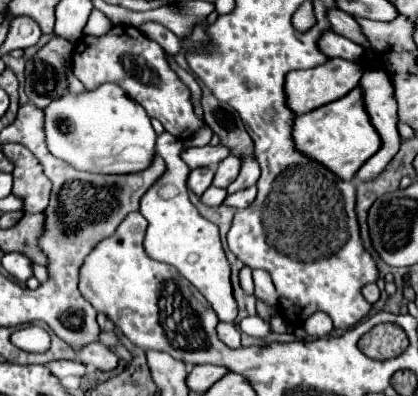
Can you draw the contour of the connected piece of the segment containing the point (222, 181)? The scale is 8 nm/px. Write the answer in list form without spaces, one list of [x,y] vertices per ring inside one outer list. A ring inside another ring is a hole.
[[[230,154],[228,158],[224,158],[220,164],[218,164],[218,168],[216,168],[216,176],[214,176],[214,186],[218,186],[218,188],[228,188],[234,180],[236,180],[236,176],[238,176],[238,172],[240,172],[240,166],[242,166],[242,160],[238,158],[238,156],[234,156],[234,154]]]

